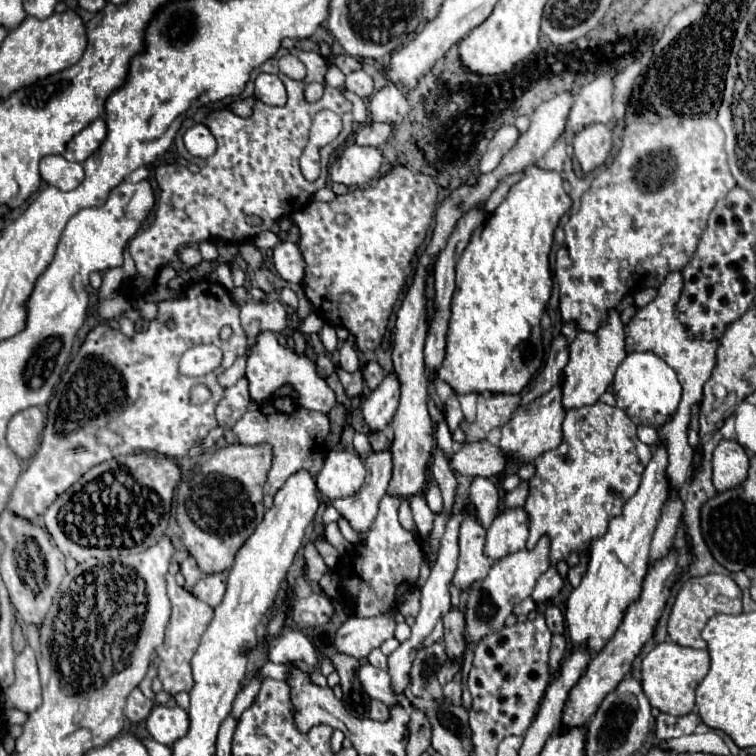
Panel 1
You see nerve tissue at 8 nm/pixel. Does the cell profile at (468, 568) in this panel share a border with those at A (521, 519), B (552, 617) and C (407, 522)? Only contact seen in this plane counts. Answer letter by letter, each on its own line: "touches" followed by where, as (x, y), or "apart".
A: touches (484, 546)
B: apart
C: apart

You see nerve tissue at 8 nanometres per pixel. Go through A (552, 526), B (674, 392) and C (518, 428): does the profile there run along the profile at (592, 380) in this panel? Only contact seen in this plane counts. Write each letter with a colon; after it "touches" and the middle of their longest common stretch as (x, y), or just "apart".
A: touches (583, 405)
B: touches (616, 370)
C: touches (562, 397)

